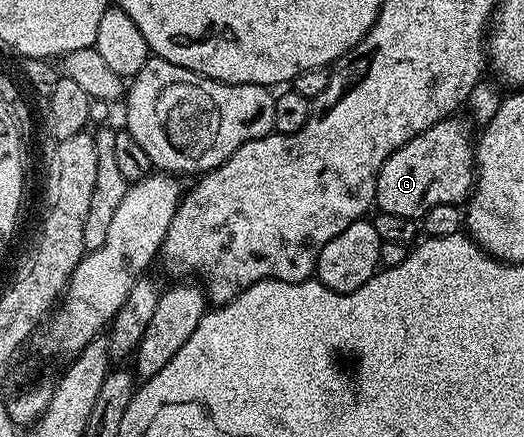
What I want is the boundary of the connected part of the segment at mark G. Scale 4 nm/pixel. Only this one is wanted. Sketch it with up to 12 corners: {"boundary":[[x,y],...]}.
{"boundary":[[432,124],[384,160],[381,213],[418,220],[476,177],[465,124]]}

